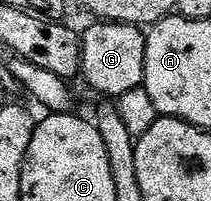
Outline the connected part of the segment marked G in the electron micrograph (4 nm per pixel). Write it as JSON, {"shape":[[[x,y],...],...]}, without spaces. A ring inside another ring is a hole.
{"shape":[[[92,22],[92,27],[82,32],[83,62],[81,79],[103,95],[118,97],[133,89],[142,87],[145,73],[145,45],[147,37],[144,28],[128,23]]]}

